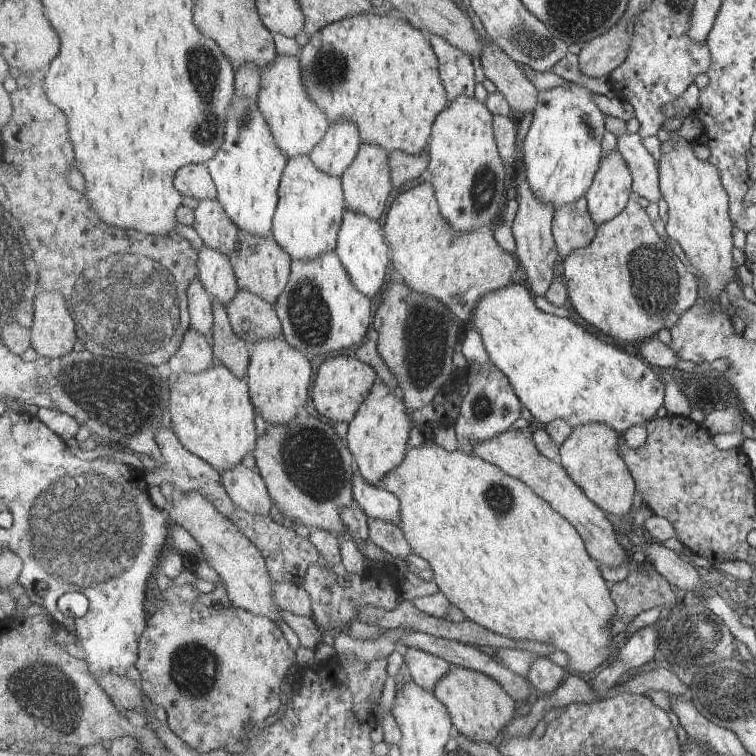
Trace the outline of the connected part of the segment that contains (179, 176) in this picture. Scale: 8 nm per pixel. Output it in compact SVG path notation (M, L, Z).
M192 163L181 167L174 178L174 185L182 194L199 202L218 198L218 186L206 163Z

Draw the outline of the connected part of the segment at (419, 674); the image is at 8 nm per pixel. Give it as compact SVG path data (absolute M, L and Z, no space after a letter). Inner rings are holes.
M405 648L402 653L404 668L411 680L428 691L433 691L439 680L453 667L444 658L418 648Z

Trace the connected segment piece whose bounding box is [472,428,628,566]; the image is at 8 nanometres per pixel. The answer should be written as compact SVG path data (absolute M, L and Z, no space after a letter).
M533 428L515 429L497 435L495 438L475 442L472 452L488 463L499 465L509 476L528 484L541 498L544 498L556 511L559 511L573 526L577 527L584 538L589 554L597 562L606 565L623 564L628 555L622 544L617 542L615 528L605 511L571 478L567 469L559 461L547 458L536 445Z

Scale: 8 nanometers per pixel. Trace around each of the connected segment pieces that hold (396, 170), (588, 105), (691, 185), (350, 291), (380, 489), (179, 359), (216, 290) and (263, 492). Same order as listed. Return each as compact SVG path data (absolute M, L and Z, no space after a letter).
M396 150L390 154L390 165L392 166L392 183L395 188L401 188L405 184L411 184L423 172L428 170L430 163L429 150L423 154L412 155L402 150Z
M569 82L564 86L540 91L533 121L523 142L520 162L526 170L528 181L533 192L540 198L546 199L555 206L568 205L587 194L593 184L596 172L600 169L603 157L603 136L605 136L605 120L607 115L601 112L599 104L595 102L595 93L587 86Z
M675 135L661 143L658 161L660 189L668 204L666 232L683 249L688 266L701 275L707 284L707 299L718 300L729 281L736 280L733 261L733 227L730 214L730 194L722 182L717 165L709 160L699 160L695 154L696 140Z
M336 249L310 261L293 262L289 284L275 308L282 322L283 336L311 359L361 345L374 322L370 298L355 286Z
M359 471L355 472L354 498L368 514L369 519L393 521L400 526L401 505L399 497L387 490L383 484L371 484Z
M191 326L177 352L169 359L166 371L173 377L182 372L200 373L215 364L215 358L213 344L202 332Z
M205 244L199 250L198 277L213 299L227 306L239 292L231 256Z
M239 463L221 474L224 487L236 505L253 516L268 516L274 500L260 472Z

